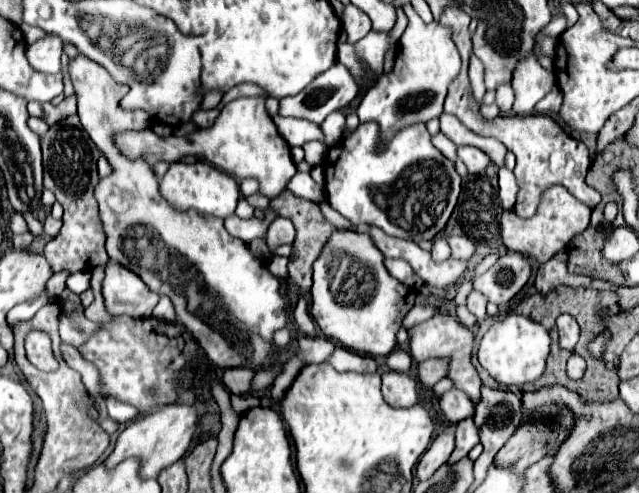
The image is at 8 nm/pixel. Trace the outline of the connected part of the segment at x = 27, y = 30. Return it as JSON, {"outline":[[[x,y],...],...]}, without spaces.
{"outline":[[[20,25],[20,29],[22,29],[22,33],[24,33],[24,37],[26,37],[26,43],[28,43],[28,45],[32,45],[34,41],[40,41],[42,37],[46,37],[46,33],[44,33],[42,29],[38,29],[38,27]]]}

